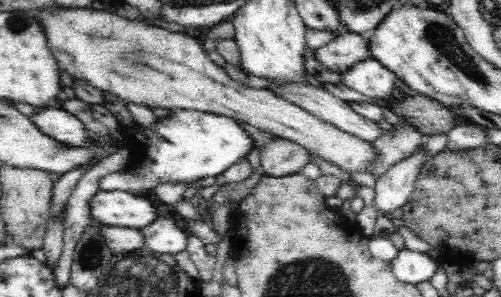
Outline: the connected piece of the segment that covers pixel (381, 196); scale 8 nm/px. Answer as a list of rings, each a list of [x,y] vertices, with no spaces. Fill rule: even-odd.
[[[420,148],[388,169],[375,183],[375,207],[379,214],[388,214],[406,204],[414,190],[423,164],[428,160],[425,149]]]

